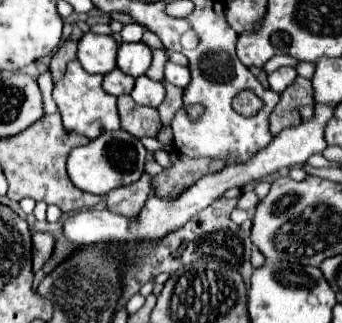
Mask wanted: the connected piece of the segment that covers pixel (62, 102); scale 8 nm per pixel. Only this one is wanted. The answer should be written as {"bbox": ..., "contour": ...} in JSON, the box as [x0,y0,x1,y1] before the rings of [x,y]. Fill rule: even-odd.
{"bbox":[54,60,120,140],"contour":[[[78,60],[68,62],[62,80],[54,84],[54,102],[58,104],[58,112],[68,132],[78,132],[92,140],[106,130],[120,128],[120,120],[116,112],[116,98],[102,90],[102,76],[84,72]]]}

